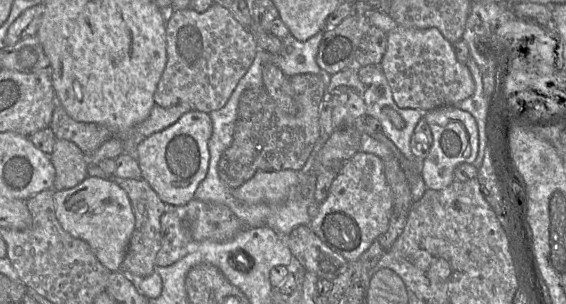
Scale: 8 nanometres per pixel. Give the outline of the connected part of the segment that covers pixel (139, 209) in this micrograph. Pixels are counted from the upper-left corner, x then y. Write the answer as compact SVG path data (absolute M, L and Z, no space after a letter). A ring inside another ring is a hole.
M91 163L88 165L88 175L110 179L126 191L132 204L135 227L122 263L121 271L143 278L148 277L156 268L155 259L161 248L161 217L166 211L166 204L144 178L125 179L117 177L115 174L107 175L99 165Z

